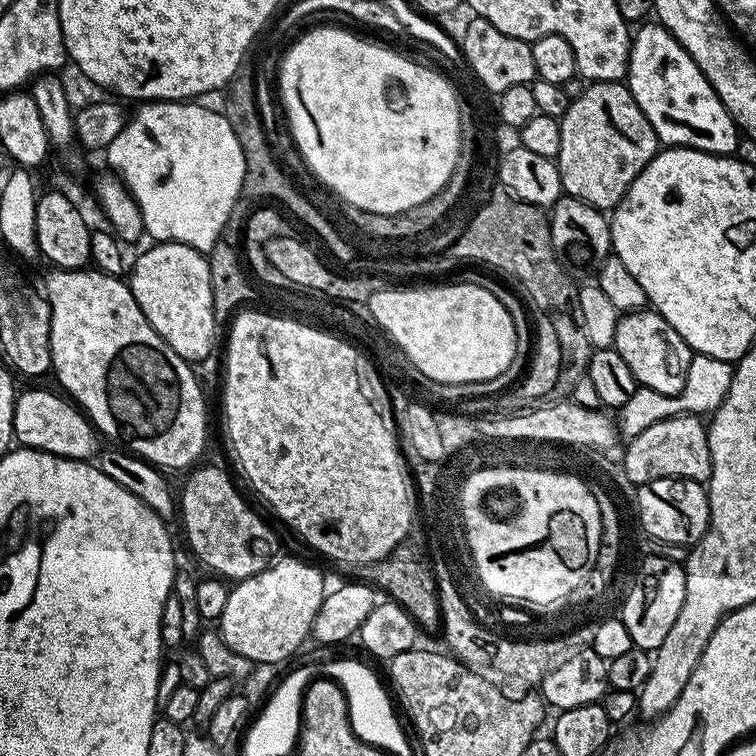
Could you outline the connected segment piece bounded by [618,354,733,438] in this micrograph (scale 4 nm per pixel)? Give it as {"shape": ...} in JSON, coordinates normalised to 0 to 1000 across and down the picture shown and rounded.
{"shape":[[[921,468],[917,470],[913,489],[907,495],[907,511],[896,524],[870,521],[870,516],[843,511],[837,524],[817,542],[819,575],[825,579],[843,577],[849,574],[849,569],[854,569],[854,563],[865,563],[865,558],[888,550],[946,545],[966,516],[968,488],[970,483],[964,478]]]}

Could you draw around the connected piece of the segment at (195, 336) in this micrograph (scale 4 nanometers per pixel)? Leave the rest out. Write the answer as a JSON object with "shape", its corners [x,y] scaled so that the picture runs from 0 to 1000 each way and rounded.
{"shape":[[[206,320],[200,325],[176,349],[173,345],[167,374],[198,431],[204,431],[235,474],[250,479],[270,476],[280,466],[288,438],[274,337],[245,323]]]}

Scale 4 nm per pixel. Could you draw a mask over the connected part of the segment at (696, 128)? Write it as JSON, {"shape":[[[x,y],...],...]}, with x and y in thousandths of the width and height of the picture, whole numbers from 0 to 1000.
{"shape":[[[870,29],[857,30],[848,30],[843,36],[848,37],[843,42],[840,38],[835,49],[828,110],[849,151],[854,151],[860,167],[865,167],[874,192],[921,196],[926,201],[946,201],[948,206],[970,205],[976,189],[976,171],[966,156],[960,140],[955,140],[944,114],[939,114],[934,98],[923,93],[918,77],[913,77],[910,67],[878,36]]]}

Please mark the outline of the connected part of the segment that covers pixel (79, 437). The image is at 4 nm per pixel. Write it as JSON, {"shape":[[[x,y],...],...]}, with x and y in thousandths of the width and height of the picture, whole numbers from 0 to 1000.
{"shape":[[[63,516],[28,517],[22,522],[16,565],[20,586],[34,593],[50,593],[54,598],[89,608],[120,610],[130,598],[130,571],[116,550],[94,528],[82,526]]]}

